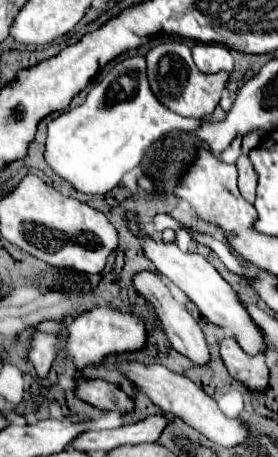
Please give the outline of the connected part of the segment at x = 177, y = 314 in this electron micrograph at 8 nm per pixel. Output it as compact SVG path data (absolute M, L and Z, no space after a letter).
M139 271L133 275L133 287L135 291L151 305L159 325L161 325L161 331L167 335L169 343L173 345L175 351L179 351L181 355L189 357L193 363L197 365L207 365L209 363L209 349L207 349L207 343L205 343L205 335L199 327L199 323L191 317L191 313L185 309L185 305L181 305L169 291L167 287L167 281L159 275L159 273L153 273L153 271Z

